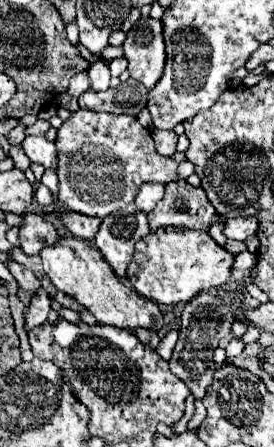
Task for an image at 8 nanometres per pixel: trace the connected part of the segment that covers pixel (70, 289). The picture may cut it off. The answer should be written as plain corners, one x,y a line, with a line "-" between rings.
76,237
60,239
56,247
44,247
40,257
44,263
44,273
54,283
54,287
74,297
96,317
98,323
122,327
128,331
134,331
138,327
160,331
164,327
164,317
160,313
158,303
154,303
152,299
144,301
144,297
140,297
132,287
118,279
112,267
108,267
104,257
100,255
100,251
88,245
88,241

